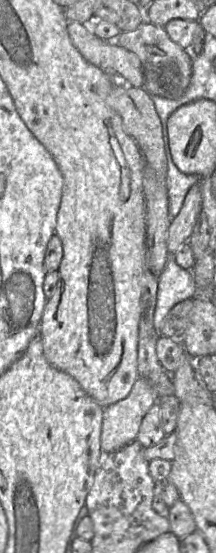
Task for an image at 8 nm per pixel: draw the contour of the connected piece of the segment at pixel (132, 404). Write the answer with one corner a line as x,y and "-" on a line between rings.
138,377
126,398
105,407
101,429
103,453
114,452
136,440
143,417
158,399
150,384

